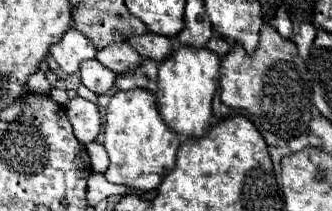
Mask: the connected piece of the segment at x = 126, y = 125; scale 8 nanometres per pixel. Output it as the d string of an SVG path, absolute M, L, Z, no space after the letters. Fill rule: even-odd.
M135 88L127 92L119 90L111 98L105 114L105 136L103 136L103 146L111 160L105 178L111 184L129 186L133 194L145 194L155 190L165 178L163 172L175 166L175 154L179 144L181 138L175 132L171 132L159 116L155 94L143 88Z

